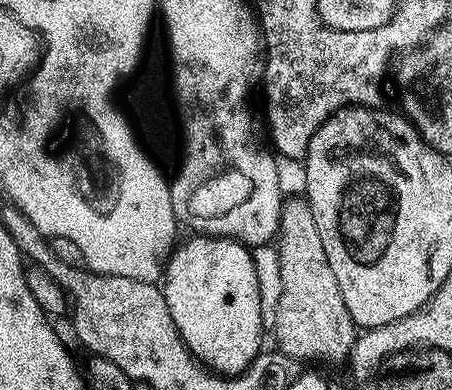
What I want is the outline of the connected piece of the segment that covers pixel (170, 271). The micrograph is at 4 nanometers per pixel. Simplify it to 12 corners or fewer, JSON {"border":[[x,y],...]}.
{"border":[[192,235],[162,292],[214,373],[240,373],[266,332],[252,249]]}

